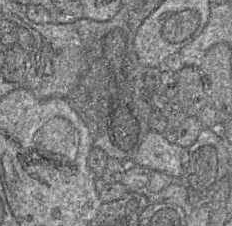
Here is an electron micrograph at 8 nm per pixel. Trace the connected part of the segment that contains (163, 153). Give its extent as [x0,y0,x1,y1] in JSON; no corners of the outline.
[132,131,184,180]

